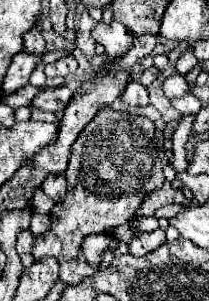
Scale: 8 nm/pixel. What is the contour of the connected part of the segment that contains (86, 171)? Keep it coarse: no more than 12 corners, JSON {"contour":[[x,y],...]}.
{"contour":[[104,108],[72,146],[62,212],[34,260],[80,258],[88,234],[162,188],[154,122]]}

